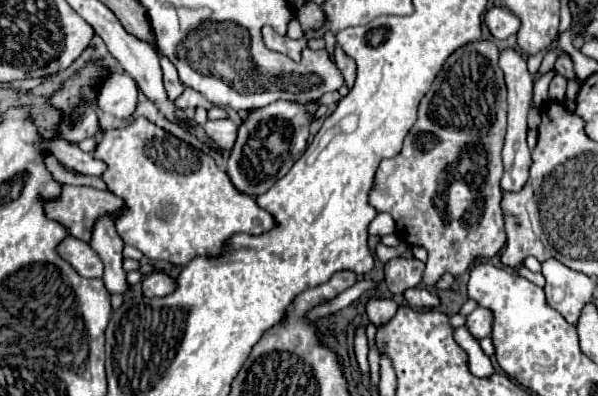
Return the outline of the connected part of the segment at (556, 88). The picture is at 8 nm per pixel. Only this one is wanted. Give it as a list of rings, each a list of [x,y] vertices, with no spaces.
[[[553,78],[551,86],[549,86],[549,98],[555,100],[555,102],[563,102],[565,88],[567,88],[567,80],[565,78]]]

